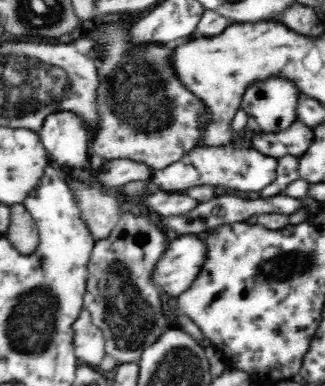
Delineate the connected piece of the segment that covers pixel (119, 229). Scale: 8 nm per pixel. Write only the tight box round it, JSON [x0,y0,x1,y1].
[83,214,170,364]

